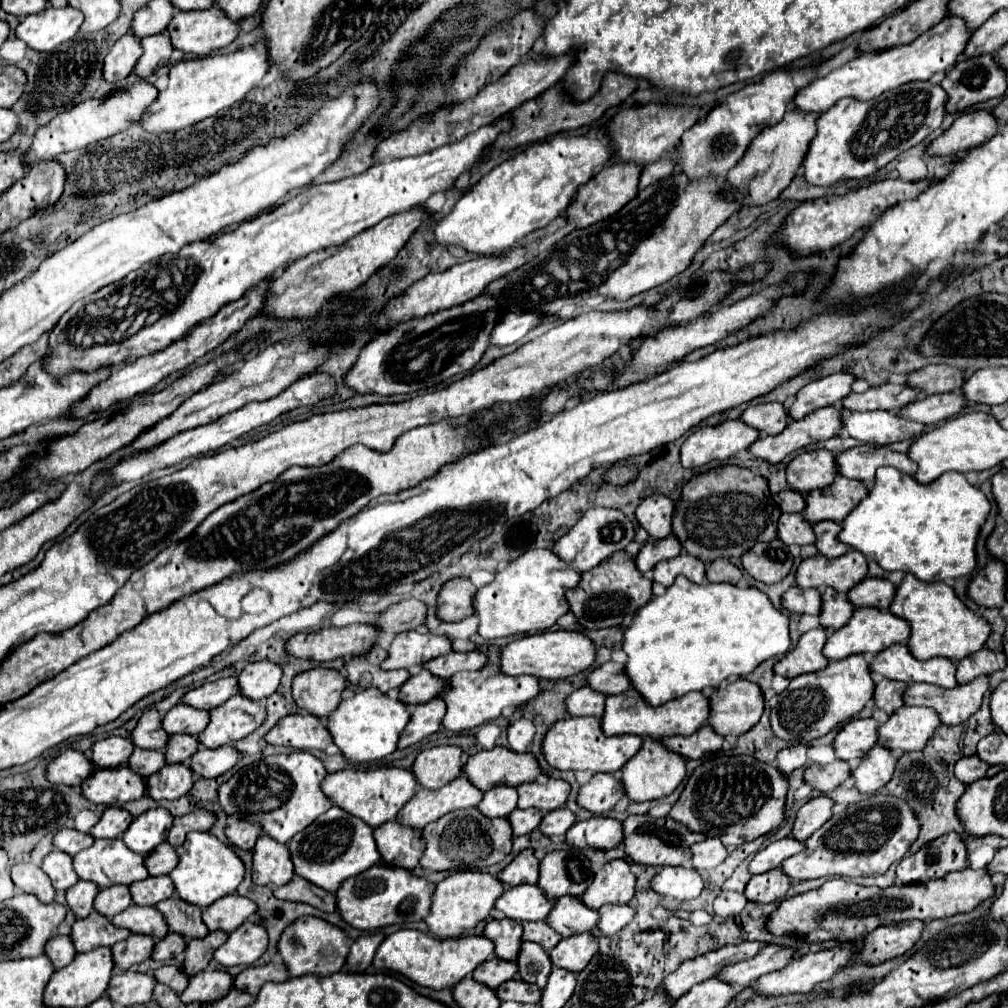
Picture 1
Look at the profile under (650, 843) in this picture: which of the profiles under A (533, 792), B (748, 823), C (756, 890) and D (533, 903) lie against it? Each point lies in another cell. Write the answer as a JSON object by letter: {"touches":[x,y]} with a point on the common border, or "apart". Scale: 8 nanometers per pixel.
{"A":"apart","B":{"touches":[687,826]},"C":"apart","D":"apart"}

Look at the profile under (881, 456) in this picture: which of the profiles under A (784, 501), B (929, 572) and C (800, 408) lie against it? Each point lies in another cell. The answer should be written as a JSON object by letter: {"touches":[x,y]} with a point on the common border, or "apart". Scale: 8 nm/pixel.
{"A":"apart","B":{"touches":[892,467]},"C":"apart"}

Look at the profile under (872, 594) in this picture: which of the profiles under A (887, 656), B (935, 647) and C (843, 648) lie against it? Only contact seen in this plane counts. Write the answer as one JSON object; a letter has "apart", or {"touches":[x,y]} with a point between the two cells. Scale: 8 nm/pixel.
{"A":"apart","B":{"touches":[893,597]},"C":{"touches":[873,606]}}

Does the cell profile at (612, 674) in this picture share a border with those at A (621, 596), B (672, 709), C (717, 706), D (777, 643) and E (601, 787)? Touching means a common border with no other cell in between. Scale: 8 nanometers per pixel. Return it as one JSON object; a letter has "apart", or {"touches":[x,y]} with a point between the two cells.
{"A":"apart","B":{"touches":[619,693]},"C":"apart","D":{"touches":[628,675]},"E":"apart"}

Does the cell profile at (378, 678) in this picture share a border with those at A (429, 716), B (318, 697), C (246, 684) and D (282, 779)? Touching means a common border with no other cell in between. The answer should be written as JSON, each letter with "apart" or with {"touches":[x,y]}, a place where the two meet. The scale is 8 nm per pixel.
{"A":"apart","B":{"touches":[345,677]},"C":"apart","D":"apart"}

